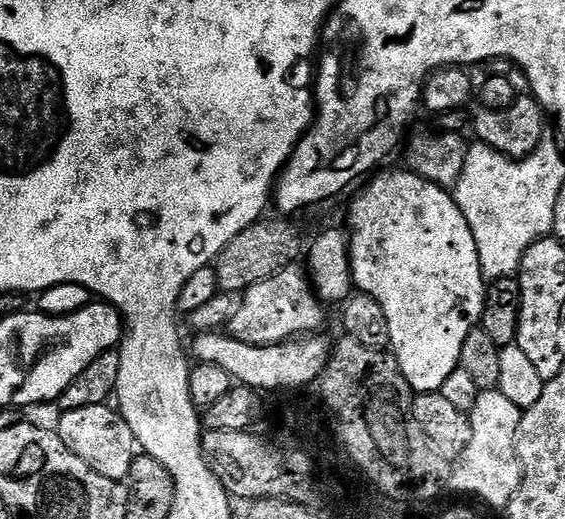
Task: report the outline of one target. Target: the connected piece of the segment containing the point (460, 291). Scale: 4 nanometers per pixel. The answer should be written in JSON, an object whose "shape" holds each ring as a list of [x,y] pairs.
{"shape":[[[406,168],[386,170],[379,172],[384,172],[384,174],[376,173],[370,179],[372,182],[351,202],[351,230],[349,229],[351,280],[354,289],[360,295],[372,297],[378,304],[381,304],[381,309],[385,312],[385,317],[389,324],[389,336],[391,337],[390,353],[394,354],[397,364],[401,368],[405,380],[410,384],[412,391],[415,394],[434,394],[442,391],[445,380],[449,380],[449,376],[453,376],[453,372],[460,369],[461,344],[465,344],[465,336],[469,336],[469,332],[476,330],[482,323],[483,305],[485,304],[488,283],[481,272],[481,264],[477,256],[477,240],[473,240],[473,232],[469,232],[469,224],[465,220],[461,208],[455,203],[452,191],[433,184]]]}

